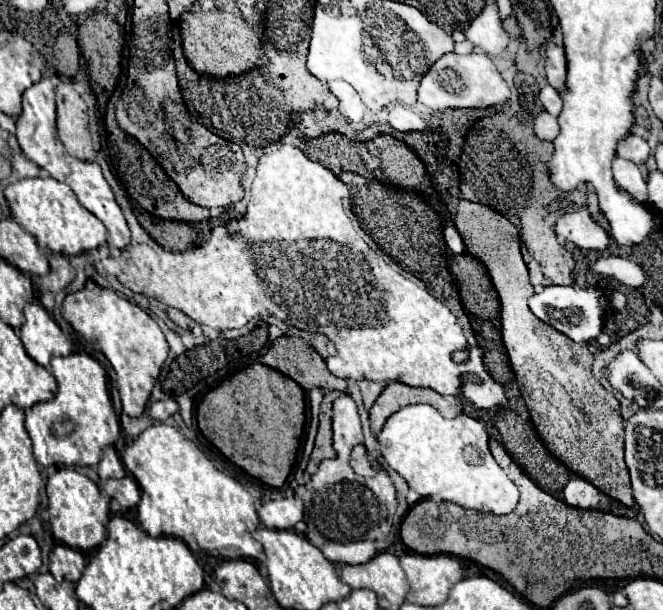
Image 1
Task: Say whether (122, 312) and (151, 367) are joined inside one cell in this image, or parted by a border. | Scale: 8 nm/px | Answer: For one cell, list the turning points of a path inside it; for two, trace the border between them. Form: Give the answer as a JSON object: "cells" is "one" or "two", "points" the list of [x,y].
{"cells":"one","points":[[143,338]]}

